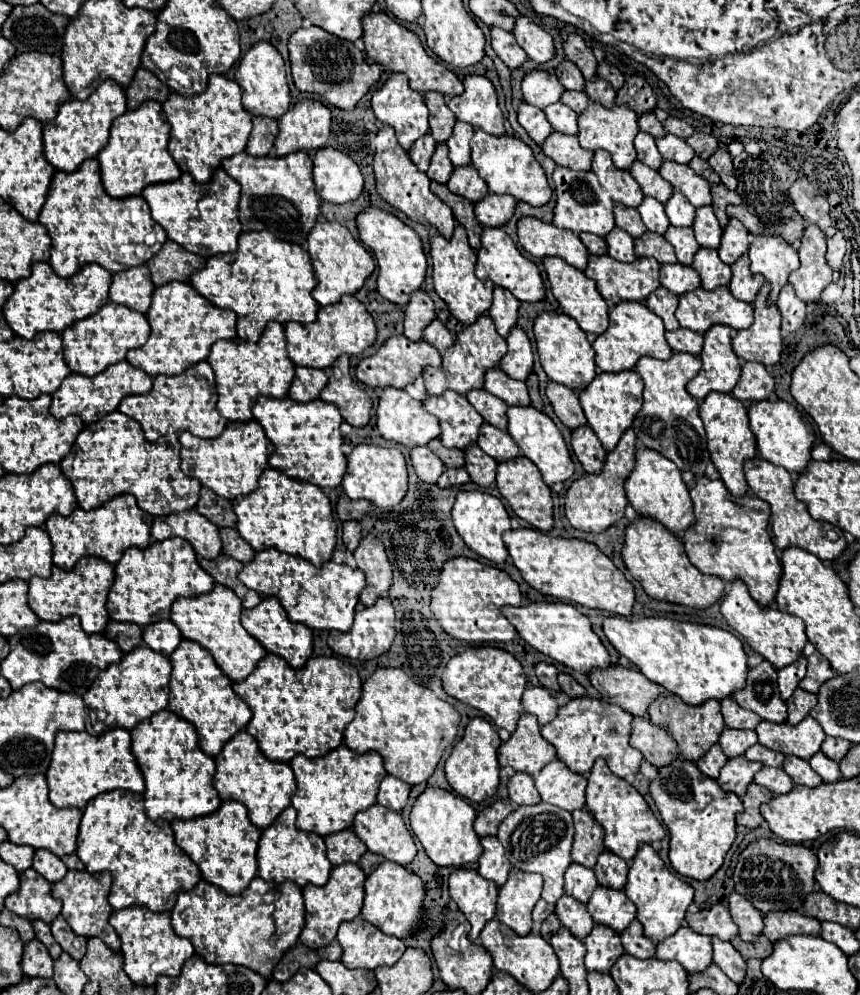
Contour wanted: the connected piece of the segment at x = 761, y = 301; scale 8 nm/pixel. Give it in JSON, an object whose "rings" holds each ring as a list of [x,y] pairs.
{"rings":[[[769,282],[761,286],[757,298],[753,302],[755,316],[753,324],[745,330],[737,330],[733,338],[733,350],[739,358],[749,362],[761,362],[771,366],[779,362],[781,356],[781,316],[777,306],[767,304]]]}

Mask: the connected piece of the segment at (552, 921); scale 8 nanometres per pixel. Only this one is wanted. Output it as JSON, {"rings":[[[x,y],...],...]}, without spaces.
{"rings":[[[553,912],[553,914],[551,914],[551,916],[541,924],[539,932],[541,932],[541,936],[545,936],[545,940],[549,940],[549,938],[551,938],[551,934],[555,934],[559,928],[561,928],[561,922],[559,922],[557,914]]]}

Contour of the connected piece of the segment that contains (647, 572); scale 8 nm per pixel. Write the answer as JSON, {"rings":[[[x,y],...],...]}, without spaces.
{"rings":[[[637,516],[635,522],[629,522],[625,528],[625,542],[623,542],[623,550],[621,550],[623,562],[627,566],[627,570],[631,572],[631,576],[643,586],[643,590],[657,600],[669,600],[669,602],[677,602],[677,604],[685,604],[685,606],[693,606],[693,608],[707,608],[711,604],[715,604],[723,592],[725,592],[725,582],[719,576],[711,576],[711,574],[703,574],[699,572],[689,558],[683,552],[683,542],[679,540],[679,536],[671,534],[659,520],[655,518],[645,518],[645,516]]]}

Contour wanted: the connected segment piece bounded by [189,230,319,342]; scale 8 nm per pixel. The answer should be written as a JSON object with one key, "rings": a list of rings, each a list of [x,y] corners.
{"rings":[[[267,230],[261,232],[241,232],[239,234],[239,248],[231,256],[213,256],[207,260],[205,268],[197,270],[191,276],[191,286],[209,302],[213,302],[219,308],[233,310],[237,314],[237,336],[247,342],[257,342],[261,336],[261,330],[267,322],[313,322],[315,314],[319,310],[317,302],[313,302],[311,290],[315,286],[313,268],[309,266],[309,254],[293,242],[283,242],[269,234]]]}

